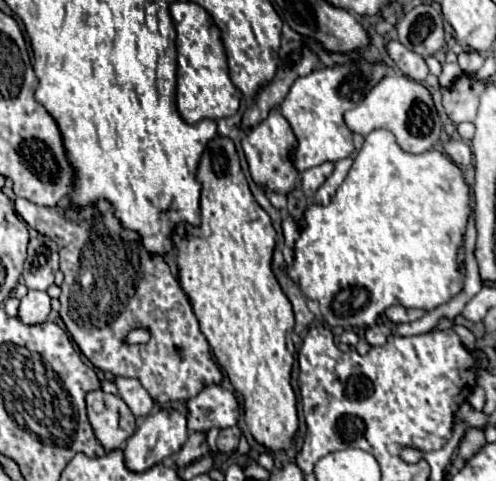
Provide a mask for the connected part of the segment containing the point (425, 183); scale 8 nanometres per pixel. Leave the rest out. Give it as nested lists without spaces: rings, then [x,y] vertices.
[[[374,129],[364,139],[332,201],[328,205],[312,203],[306,207],[304,227],[294,243],[292,261],[282,271],[300,287],[306,299],[320,303],[320,315],[330,327],[368,327],[394,305],[430,311],[450,301],[462,289],[456,249],[464,241],[468,215],[468,185],[460,169],[444,153],[406,153],[398,147],[390,131]]]

